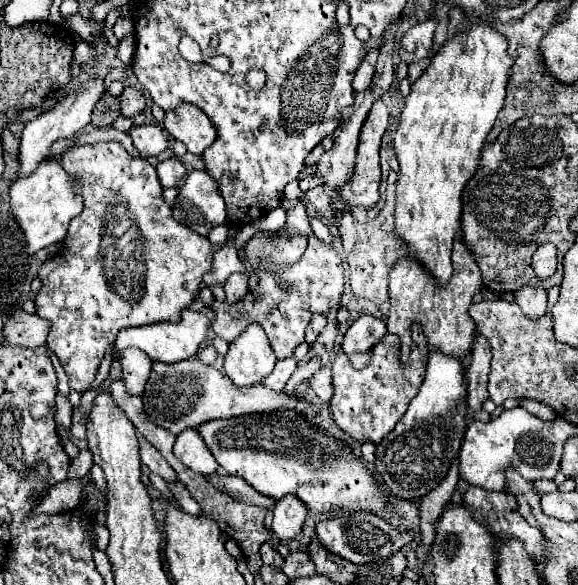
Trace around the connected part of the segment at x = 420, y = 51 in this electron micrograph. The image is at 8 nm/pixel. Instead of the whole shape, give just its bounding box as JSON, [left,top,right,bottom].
[398,18,436,64]

